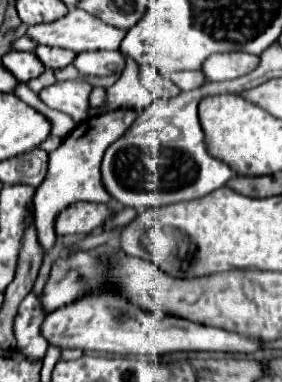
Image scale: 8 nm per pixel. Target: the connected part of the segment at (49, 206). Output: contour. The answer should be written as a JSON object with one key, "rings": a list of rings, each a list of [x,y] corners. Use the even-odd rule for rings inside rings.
{"rings":[[[116,109],[116,111],[104,111],[96,117],[90,117],[74,127],[68,137],[60,143],[58,149],[48,153],[48,173],[44,183],[36,189],[34,195],[34,209],[36,209],[36,229],[38,239],[44,249],[50,249],[56,241],[54,237],[54,217],[68,205],[78,201],[96,201],[96,203],[110,203],[110,195],[104,189],[100,181],[100,159],[104,151],[108,149],[108,143],[114,143],[124,135],[124,131],[132,125],[132,119],[136,119],[134,109]]]}

